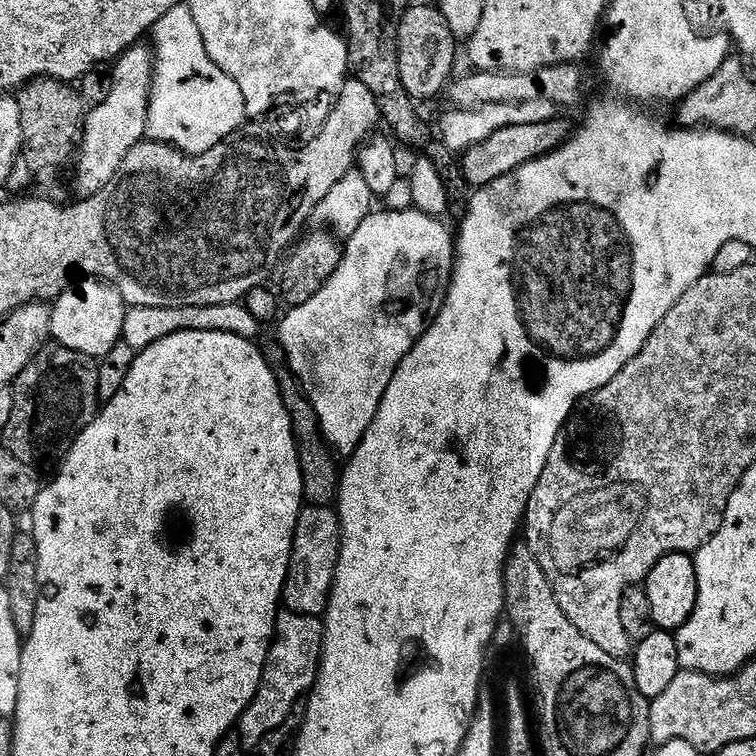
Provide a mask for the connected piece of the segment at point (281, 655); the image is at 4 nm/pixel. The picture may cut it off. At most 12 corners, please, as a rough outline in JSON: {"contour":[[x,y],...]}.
{"contour":[[276,613],[262,682],[240,715],[245,749],[316,685],[324,649],[319,616]]}

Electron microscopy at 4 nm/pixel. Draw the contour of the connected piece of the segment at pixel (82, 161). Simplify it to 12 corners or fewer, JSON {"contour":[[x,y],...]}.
{"contour":[[127,48],[84,120],[76,184],[105,188],[147,137],[154,52]]}

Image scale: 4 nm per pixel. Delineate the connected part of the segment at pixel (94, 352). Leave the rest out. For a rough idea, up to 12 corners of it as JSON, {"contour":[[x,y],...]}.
{"contour":[[84,278],[51,305],[51,339],[102,358],[124,335],[114,285]]}

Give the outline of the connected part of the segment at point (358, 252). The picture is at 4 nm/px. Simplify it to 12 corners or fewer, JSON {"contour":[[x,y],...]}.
{"contour":[[373,211],[279,321],[340,458],[452,285],[454,232]]}

